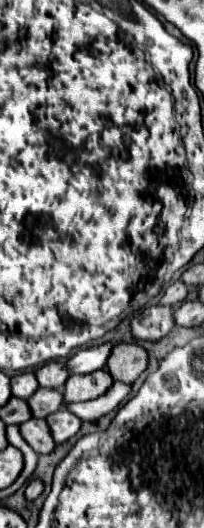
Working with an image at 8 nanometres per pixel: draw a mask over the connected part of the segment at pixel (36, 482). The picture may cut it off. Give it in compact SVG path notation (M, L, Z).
M40 478L30 480L30 482L28 482L28 486L26 486L26 490L24 490L24 494L26 494L26 498L28 498L28 500L38 498L42 492L44 492L44 482L42 482Z

